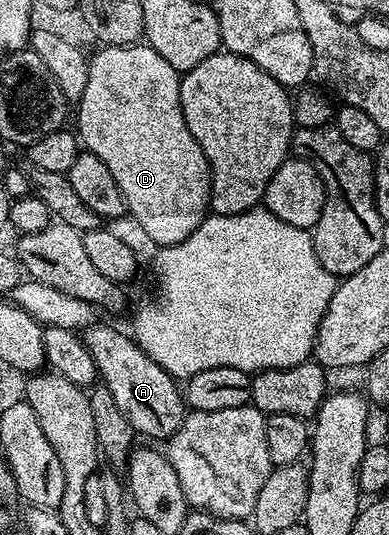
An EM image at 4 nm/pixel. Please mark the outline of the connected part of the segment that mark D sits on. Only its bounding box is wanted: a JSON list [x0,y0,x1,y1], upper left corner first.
[76,43,212,246]

